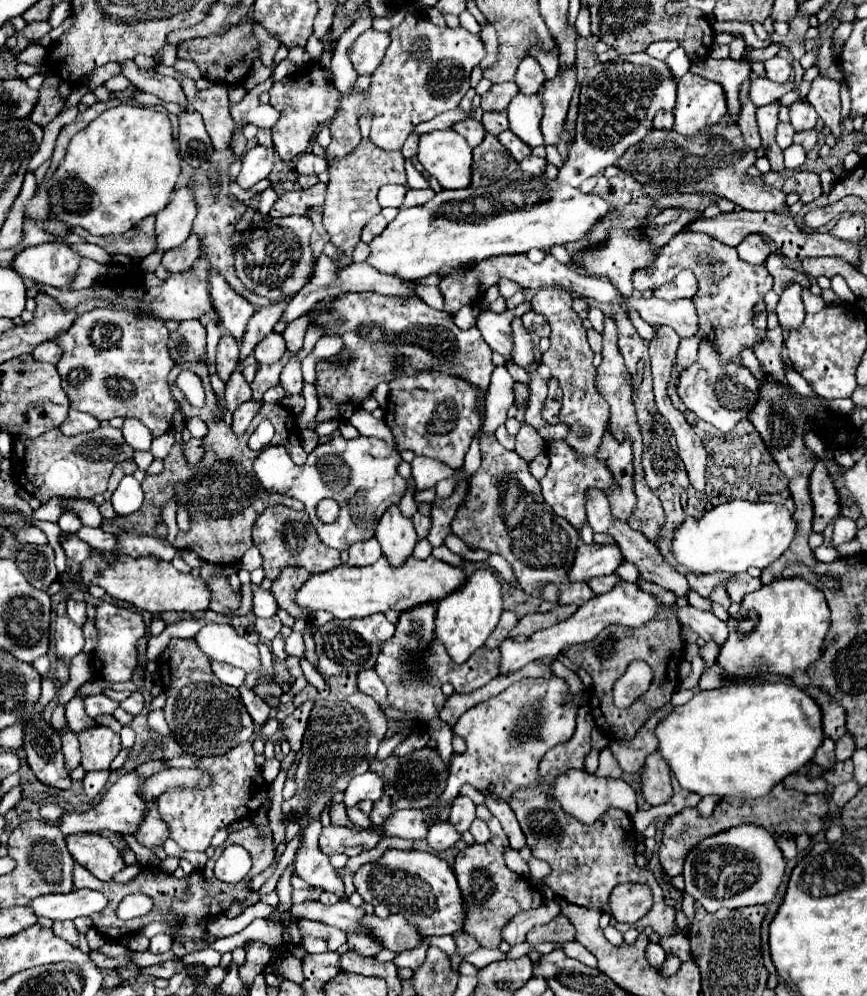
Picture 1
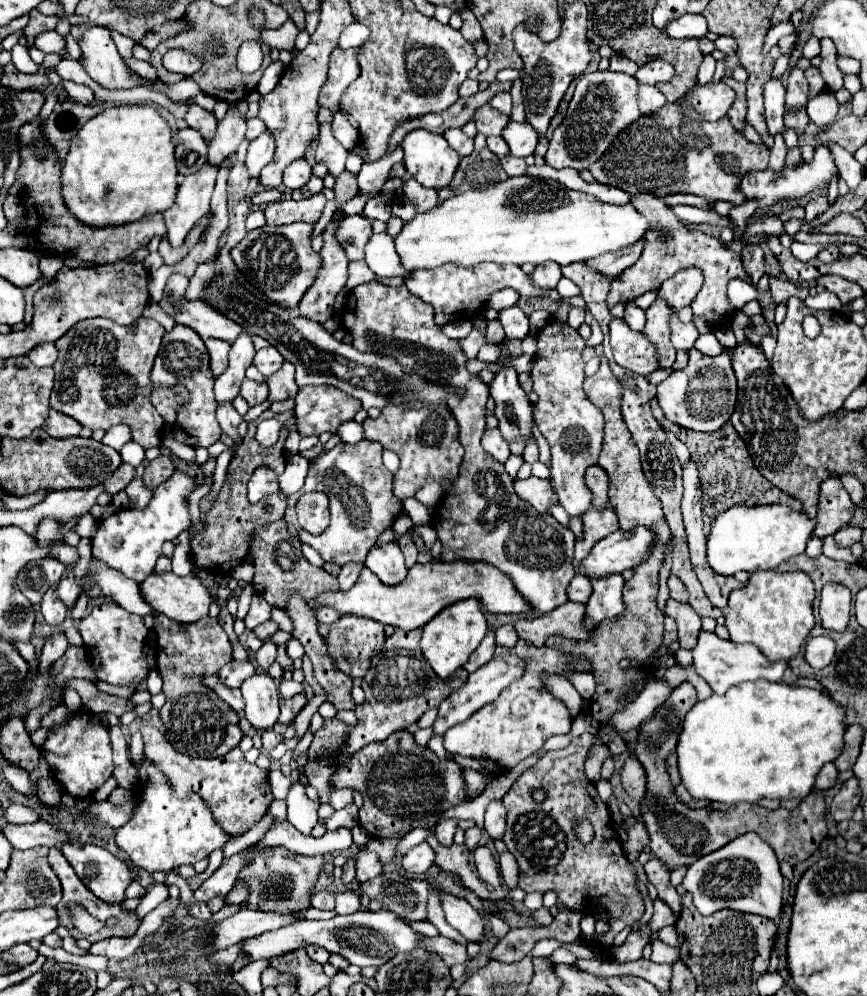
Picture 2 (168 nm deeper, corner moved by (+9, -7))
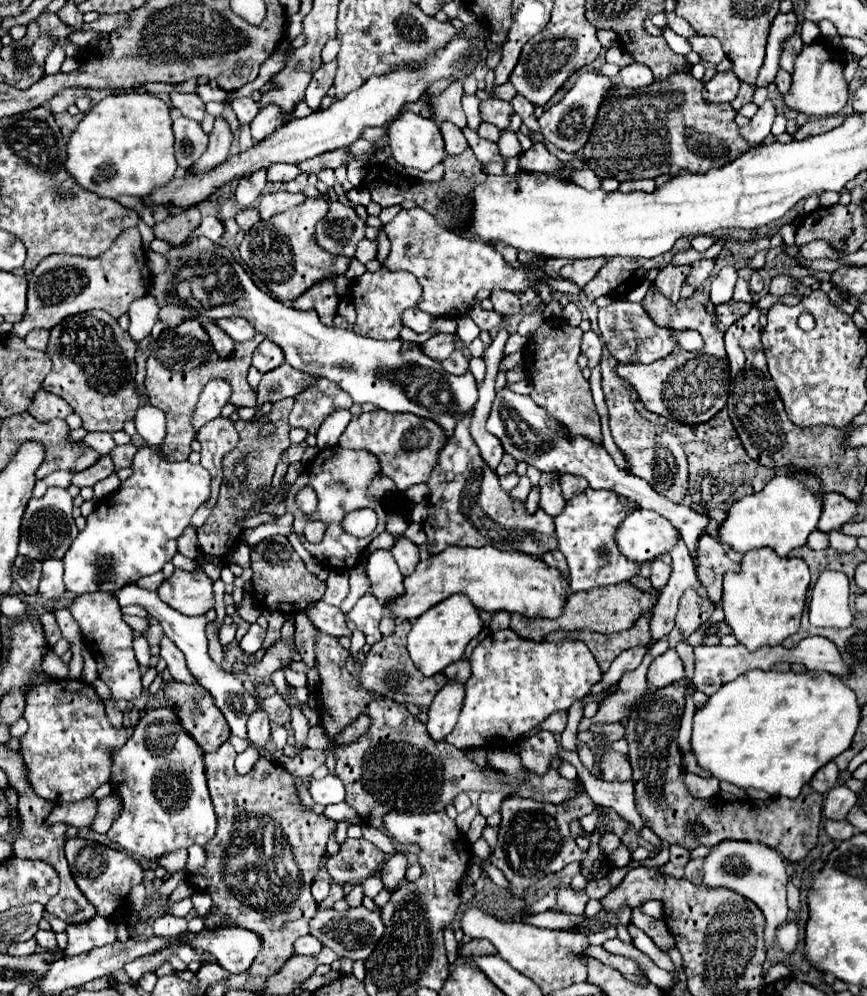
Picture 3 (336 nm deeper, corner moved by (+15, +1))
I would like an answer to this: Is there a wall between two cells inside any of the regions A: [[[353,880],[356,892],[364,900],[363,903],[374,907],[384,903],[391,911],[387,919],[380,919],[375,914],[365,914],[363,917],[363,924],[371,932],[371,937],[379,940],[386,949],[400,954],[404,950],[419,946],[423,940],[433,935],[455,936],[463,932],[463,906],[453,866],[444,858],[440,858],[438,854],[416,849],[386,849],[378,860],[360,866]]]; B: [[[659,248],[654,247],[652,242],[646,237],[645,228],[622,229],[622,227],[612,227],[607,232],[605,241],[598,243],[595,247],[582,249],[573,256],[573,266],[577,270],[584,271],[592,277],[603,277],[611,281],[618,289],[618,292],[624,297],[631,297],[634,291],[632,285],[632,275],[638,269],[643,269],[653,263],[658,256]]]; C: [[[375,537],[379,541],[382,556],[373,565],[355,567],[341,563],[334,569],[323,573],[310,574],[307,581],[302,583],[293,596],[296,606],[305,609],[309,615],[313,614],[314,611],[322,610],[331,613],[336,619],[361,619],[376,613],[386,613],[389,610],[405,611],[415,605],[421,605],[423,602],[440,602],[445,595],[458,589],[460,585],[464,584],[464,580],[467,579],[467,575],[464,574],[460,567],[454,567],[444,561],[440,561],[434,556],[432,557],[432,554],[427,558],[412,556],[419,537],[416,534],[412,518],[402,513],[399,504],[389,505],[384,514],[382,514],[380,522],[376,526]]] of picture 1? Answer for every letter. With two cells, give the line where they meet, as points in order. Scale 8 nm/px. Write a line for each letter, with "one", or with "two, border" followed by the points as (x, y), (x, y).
A: two, border (391, 914), (401, 915), (424, 939)
B: one
C: two, border (382, 555), (394, 566), (401, 564), (411, 556)

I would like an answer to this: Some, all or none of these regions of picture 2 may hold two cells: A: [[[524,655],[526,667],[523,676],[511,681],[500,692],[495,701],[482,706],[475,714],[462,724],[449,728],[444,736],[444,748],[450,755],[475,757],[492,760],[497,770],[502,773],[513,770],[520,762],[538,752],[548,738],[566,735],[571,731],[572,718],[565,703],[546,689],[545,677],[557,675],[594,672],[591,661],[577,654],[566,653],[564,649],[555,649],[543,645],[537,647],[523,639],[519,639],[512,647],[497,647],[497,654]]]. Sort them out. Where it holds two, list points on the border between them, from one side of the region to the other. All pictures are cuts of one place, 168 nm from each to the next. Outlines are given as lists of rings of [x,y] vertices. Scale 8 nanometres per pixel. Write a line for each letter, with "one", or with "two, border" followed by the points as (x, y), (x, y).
A: one

